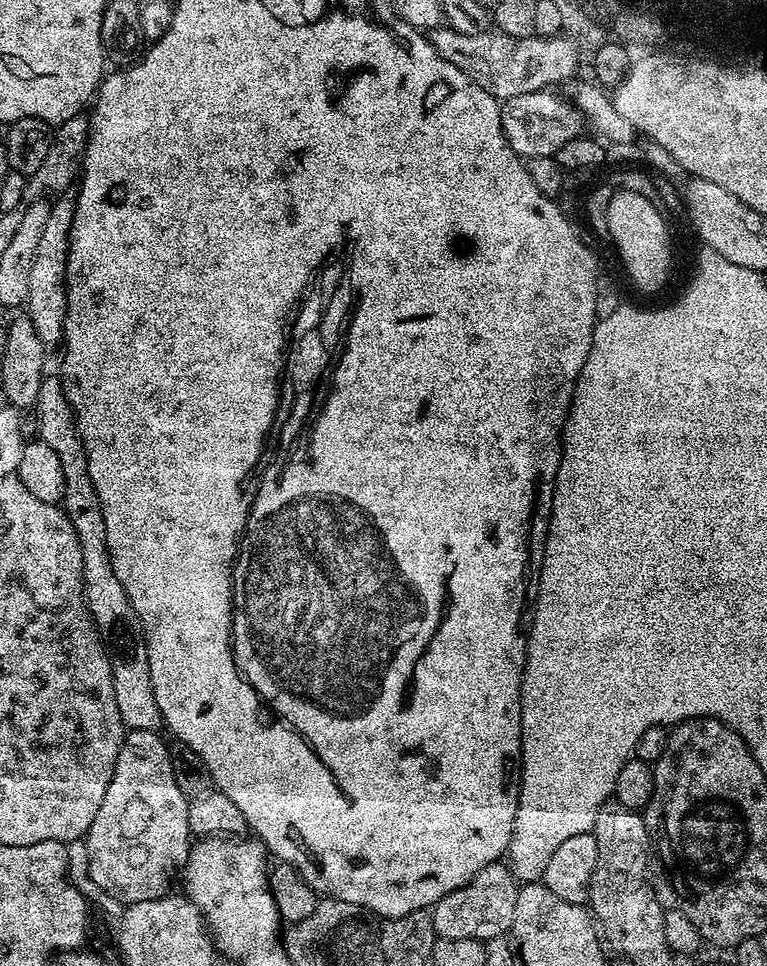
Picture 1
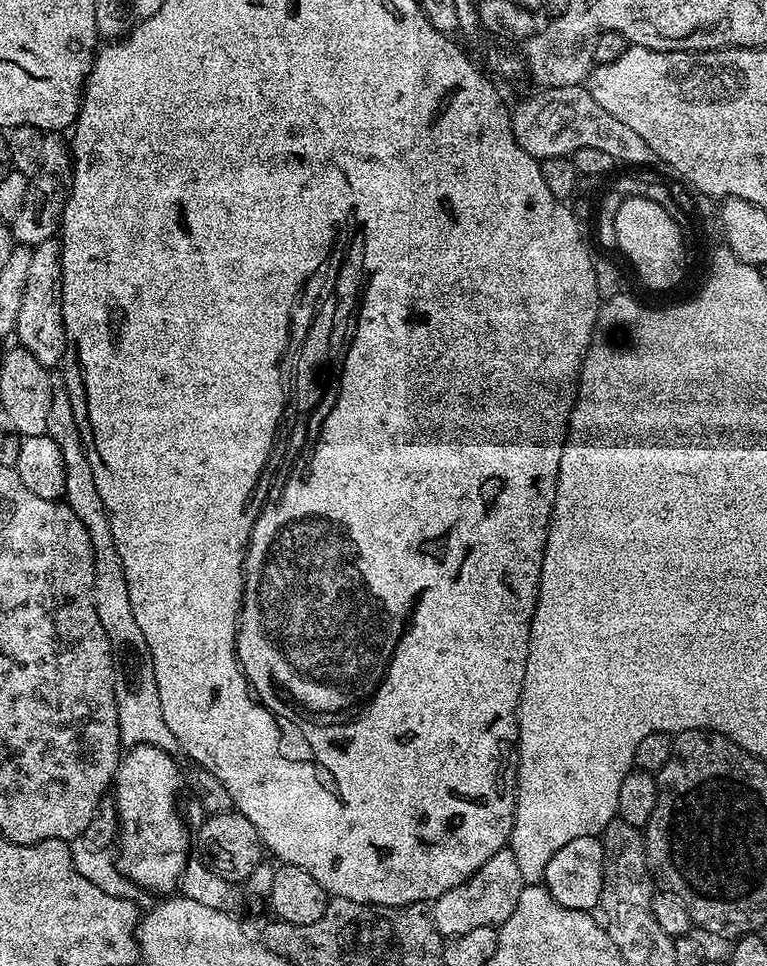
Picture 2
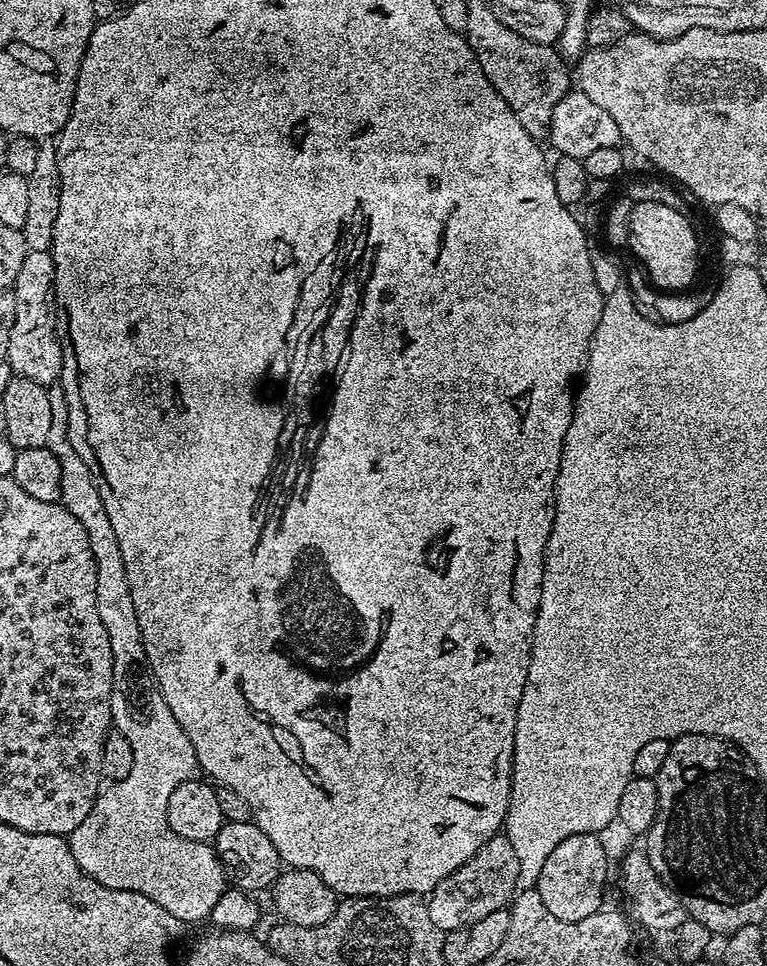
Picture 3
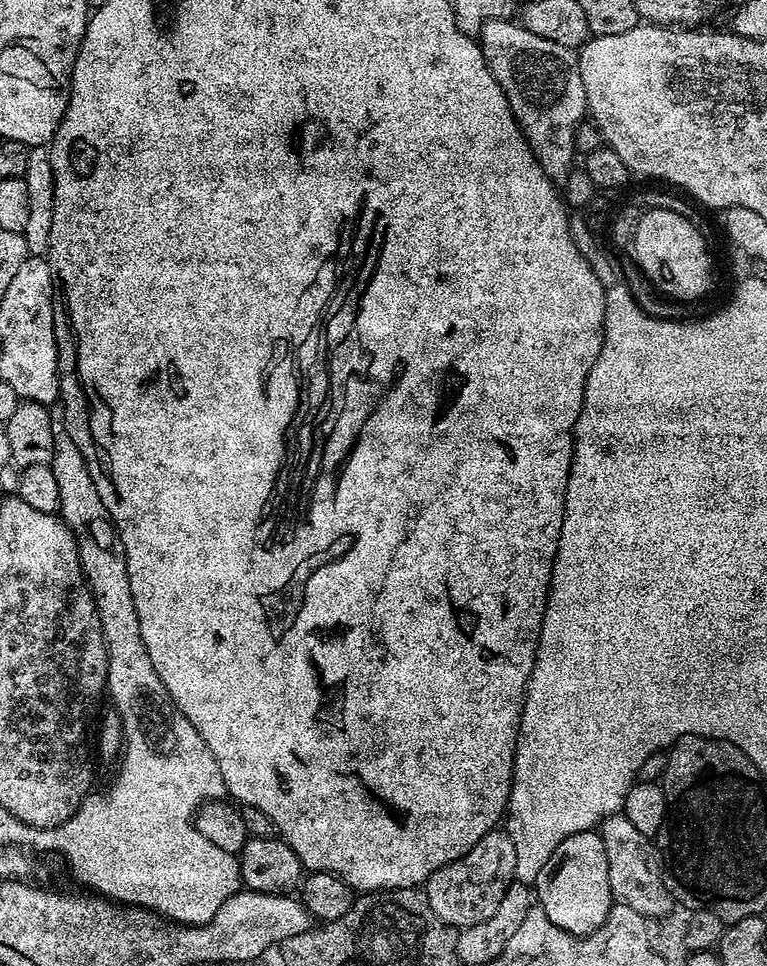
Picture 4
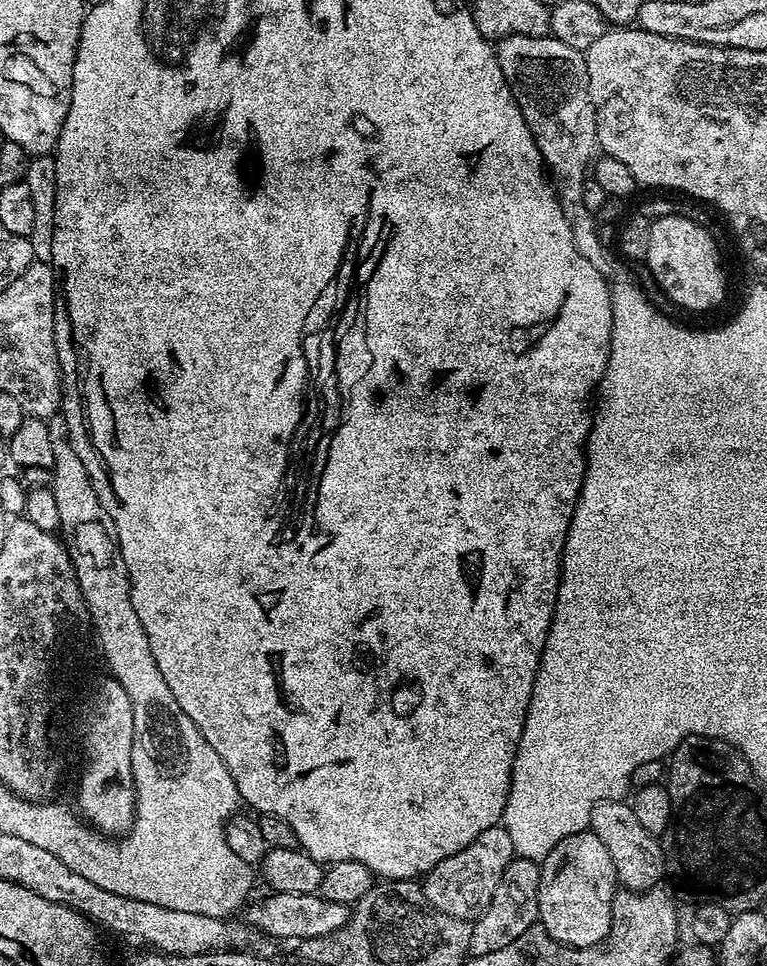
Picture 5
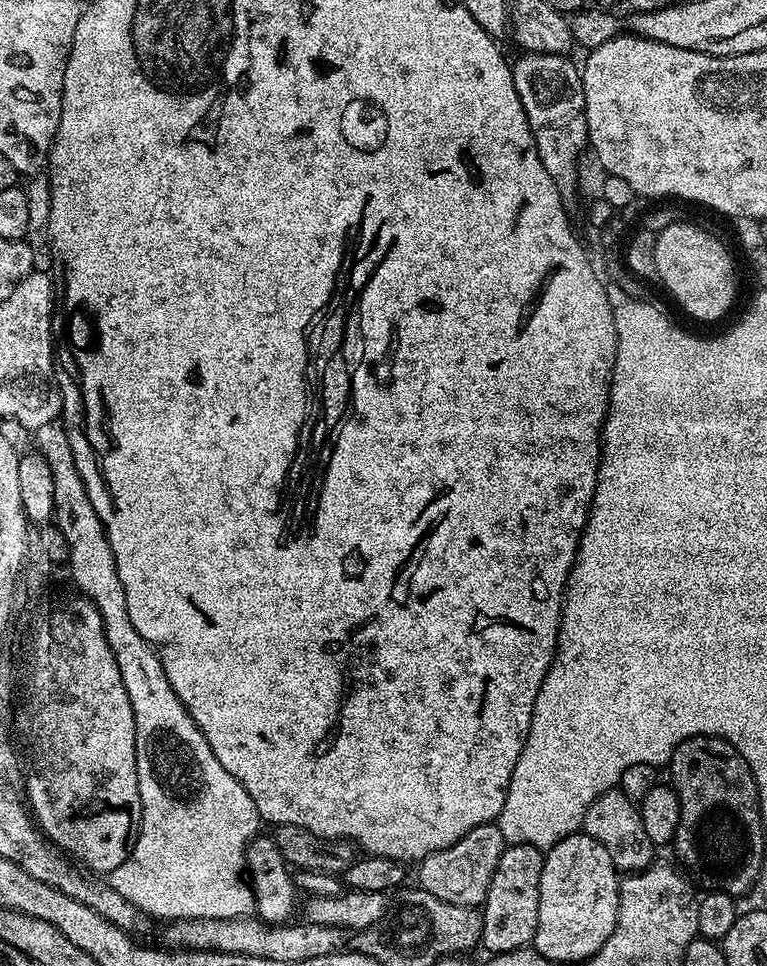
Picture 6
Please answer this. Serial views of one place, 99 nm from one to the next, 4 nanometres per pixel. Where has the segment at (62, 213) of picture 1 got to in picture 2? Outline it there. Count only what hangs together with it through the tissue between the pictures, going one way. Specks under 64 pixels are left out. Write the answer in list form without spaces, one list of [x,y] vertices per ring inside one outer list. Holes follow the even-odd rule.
[[[45,238],[32,248],[30,267],[26,277],[26,290],[22,293],[22,310],[18,310],[18,322],[14,333],[19,347],[24,348],[46,369],[55,369],[55,364],[63,358],[68,348],[68,339],[62,322],[62,258],[60,241],[56,238]]]

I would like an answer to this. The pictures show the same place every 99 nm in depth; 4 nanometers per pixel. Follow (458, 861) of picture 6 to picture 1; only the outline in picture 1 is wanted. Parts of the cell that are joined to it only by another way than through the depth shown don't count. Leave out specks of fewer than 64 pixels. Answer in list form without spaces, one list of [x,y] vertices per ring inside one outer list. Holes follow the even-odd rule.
[[[497,862],[478,870],[478,874],[466,886],[446,894],[431,909],[434,930],[441,940],[446,938],[474,938],[489,941],[510,930],[510,922],[514,922],[514,906],[518,881],[507,863]]]

